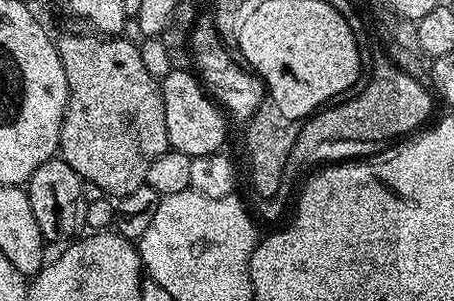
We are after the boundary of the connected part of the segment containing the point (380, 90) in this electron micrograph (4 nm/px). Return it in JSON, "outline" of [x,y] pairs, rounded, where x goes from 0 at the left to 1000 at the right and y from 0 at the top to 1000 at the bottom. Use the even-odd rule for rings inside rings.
{"outline":[[[826,176],[822,213],[815,262],[800,302],[756,322],[703,362],[667,402],[661,445],[652,455],[652,478],[634,518],[632,568],[663,568],[670,518],[676,518],[687,492],[700,488],[716,468],[797,465],[850,478],[857,475],[857,458],[879,455],[877,462],[883,462],[888,452],[910,449],[932,415],[927,405],[945,385],[947,362],[954,359],[958,339],[949,302],[932,276],[899,252],[899,239],[890,239],[859,203],[848,176]],[[883,445],[894,449],[883,452]]]}

